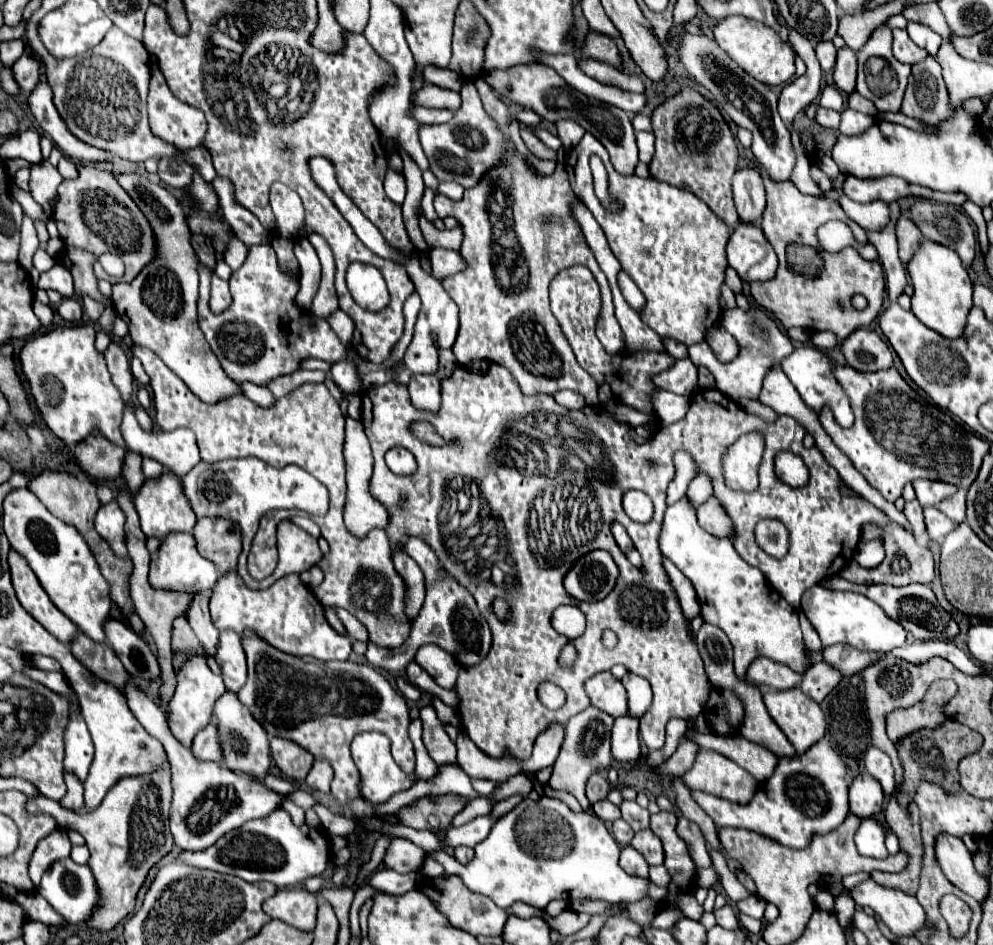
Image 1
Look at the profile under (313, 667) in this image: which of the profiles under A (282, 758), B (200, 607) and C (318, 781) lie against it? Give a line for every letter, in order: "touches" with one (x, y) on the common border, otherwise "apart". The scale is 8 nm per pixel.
A: touches (296, 743)
B: apart
C: touches (329, 768)

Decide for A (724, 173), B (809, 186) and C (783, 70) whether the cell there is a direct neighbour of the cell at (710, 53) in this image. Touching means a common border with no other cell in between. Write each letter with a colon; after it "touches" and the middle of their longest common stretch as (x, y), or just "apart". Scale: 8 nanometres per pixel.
A: touches (718, 107)
B: touches (796, 155)
C: touches (740, 66)

